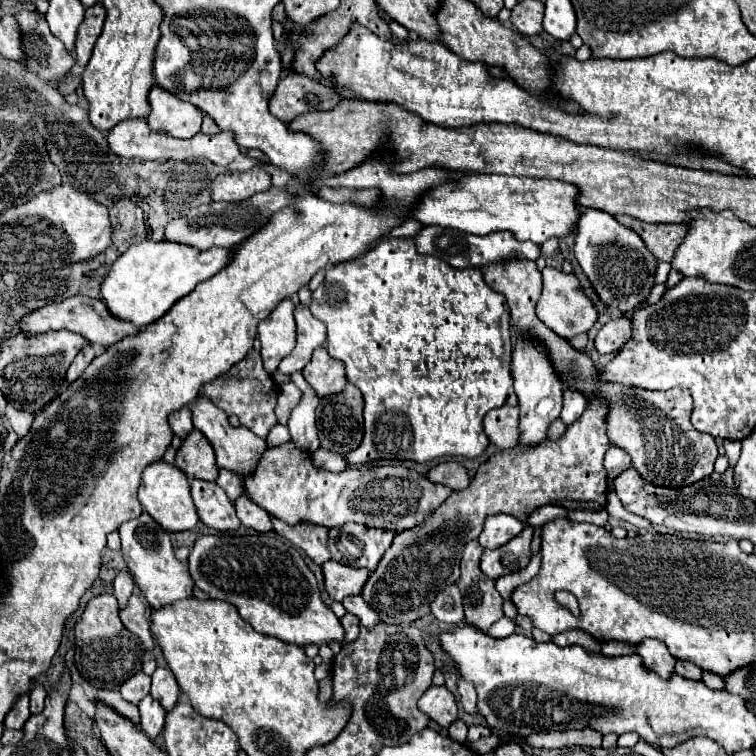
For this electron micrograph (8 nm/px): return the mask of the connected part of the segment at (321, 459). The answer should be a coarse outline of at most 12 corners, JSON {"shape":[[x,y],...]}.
{"shape":[[319,448],[313,466],[339,472],[347,468],[343,454]]}

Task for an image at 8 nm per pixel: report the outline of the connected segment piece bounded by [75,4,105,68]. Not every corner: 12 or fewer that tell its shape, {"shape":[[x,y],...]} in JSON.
{"shape":[[101,4],[85,10],[75,40],[79,68],[89,62],[93,46],[103,30]]}

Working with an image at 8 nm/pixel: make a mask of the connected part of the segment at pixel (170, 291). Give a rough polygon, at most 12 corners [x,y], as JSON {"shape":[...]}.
{"shape":[[139,242],[101,284],[137,330],[159,320],[233,248]]}

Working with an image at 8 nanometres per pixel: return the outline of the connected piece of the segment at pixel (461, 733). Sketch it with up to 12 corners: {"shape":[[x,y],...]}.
{"shape":[[463,720],[449,726],[449,738],[455,742],[467,740],[467,726]]}

